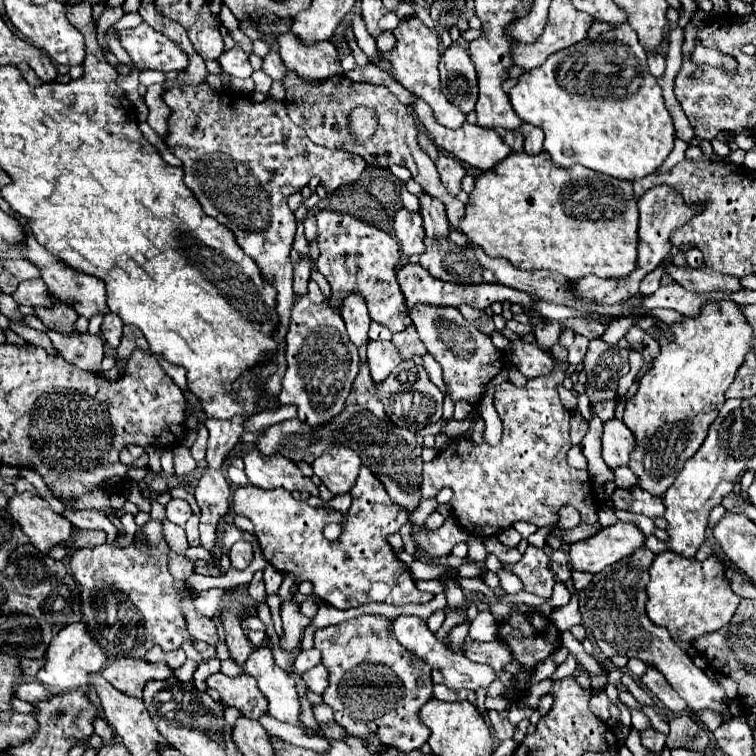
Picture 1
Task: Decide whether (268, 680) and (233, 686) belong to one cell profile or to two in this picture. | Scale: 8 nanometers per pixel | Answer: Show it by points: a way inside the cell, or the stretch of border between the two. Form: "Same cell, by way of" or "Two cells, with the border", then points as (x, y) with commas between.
Two cells, with the border (243, 672), (252, 675), (252, 678), (256, 679), (259, 689), (261, 690), (261, 693), (263, 693), (265, 699), (267, 699), (268, 701), (267, 712)

